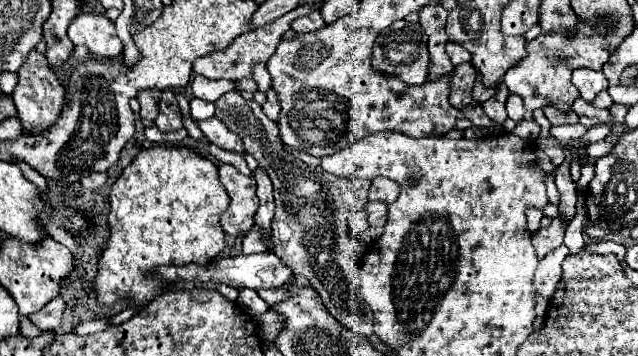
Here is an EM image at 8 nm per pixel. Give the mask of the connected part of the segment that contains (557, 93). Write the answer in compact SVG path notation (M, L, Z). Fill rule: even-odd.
M580 24L580 32L576 38L566 38L560 34L552 36L538 36L536 40L526 44L526 60L520 62L512 72L506 72L504 82L508 84L510 92L516 92L524 98L526 110L538 110L538 108L558 108L560 112L572 112L574 100L580 96L578 88L572 86L570 76L574 68L594 68L602 70L602 66L608 62L608 52L604 52L604 36L600 32L592 32L588 24Z

